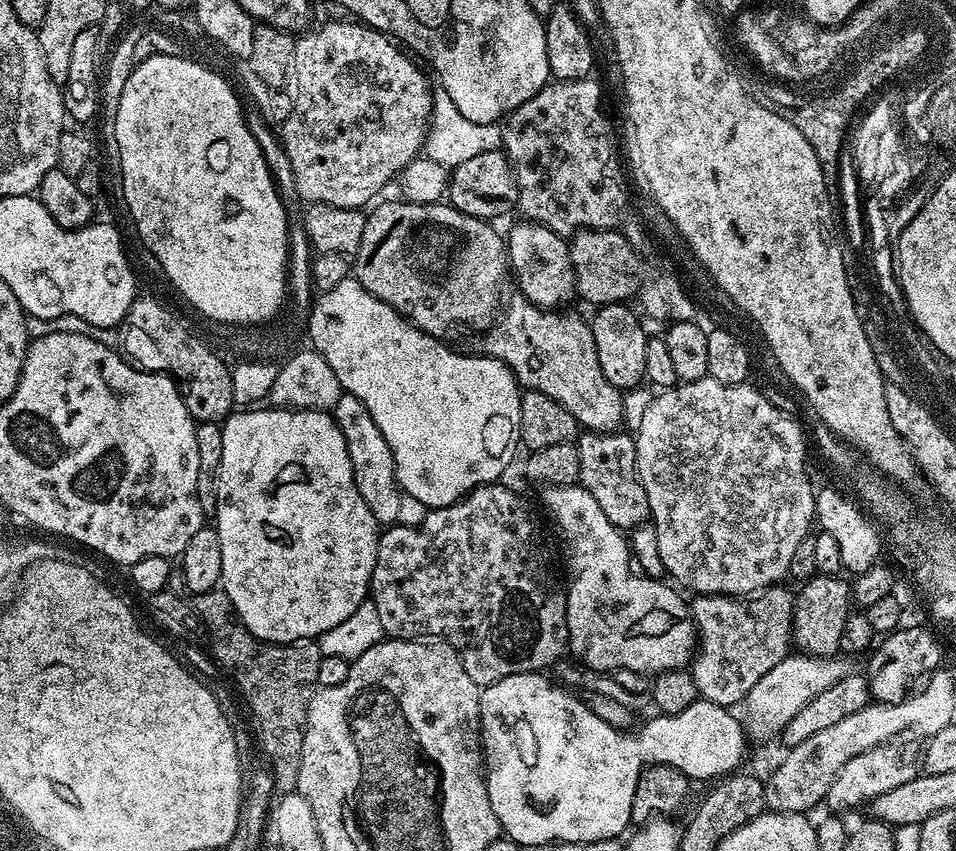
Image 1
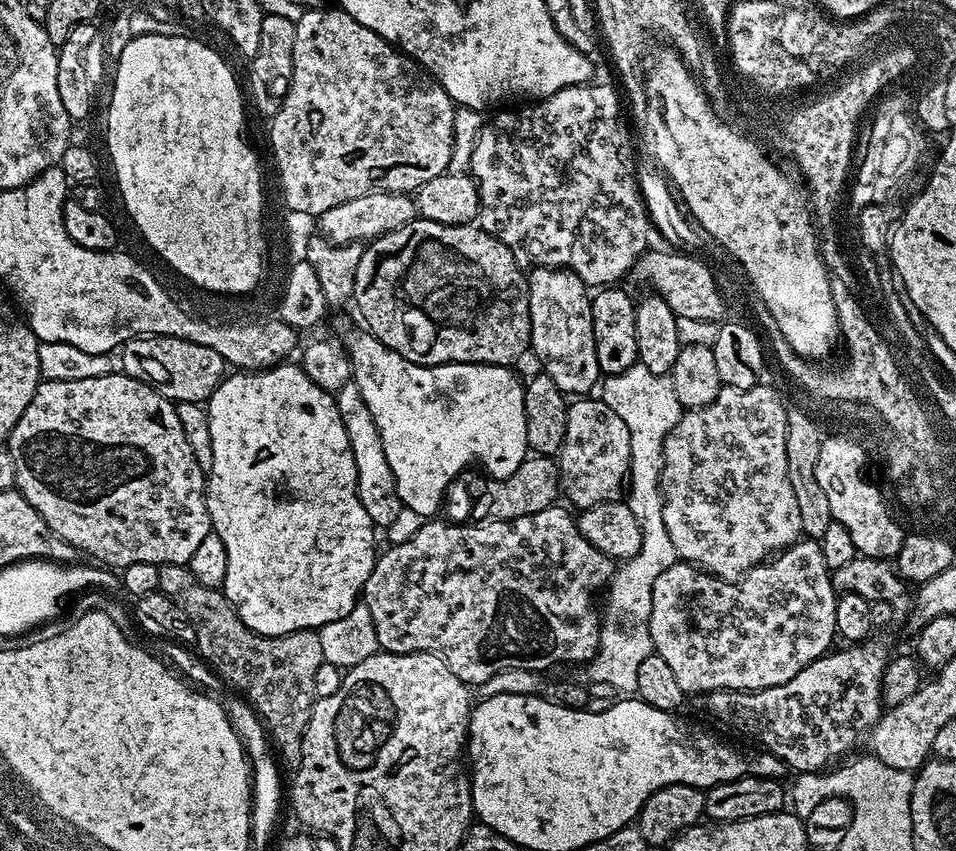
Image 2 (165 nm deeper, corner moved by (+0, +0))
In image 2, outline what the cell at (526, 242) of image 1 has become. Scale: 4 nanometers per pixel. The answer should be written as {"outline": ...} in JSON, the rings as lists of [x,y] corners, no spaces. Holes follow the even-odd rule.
{"outline":[[[533,267],[526,276],[530,298],[530,345],[531,355],[540,359],[543,375],[554,378],[554,386],[569,397],[580,398],[592,387],[599,385],[602,373],[598,366],[598,350],[594,346],[594,318],[592,317],[592,296],[586,285],[567,268]]]}

